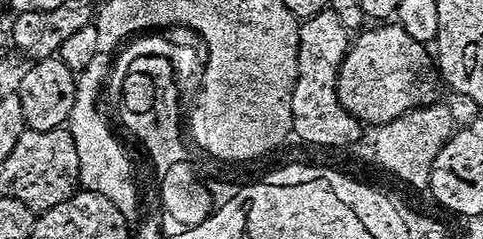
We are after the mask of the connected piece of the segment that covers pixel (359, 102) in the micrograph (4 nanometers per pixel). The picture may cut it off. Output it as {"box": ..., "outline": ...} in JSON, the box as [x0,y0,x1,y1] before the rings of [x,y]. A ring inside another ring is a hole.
{"box":[335,30,424,123],"outline":[[[383,30],[365,31],[356,42],[354,39],[348,45],[347,55],[339,66],[339,75],[335,80],[339,103],[360,123],[392,121],[424,101],[419,78],[411,67],[411,58],[403,51],[404,43],[392,34]]]}

